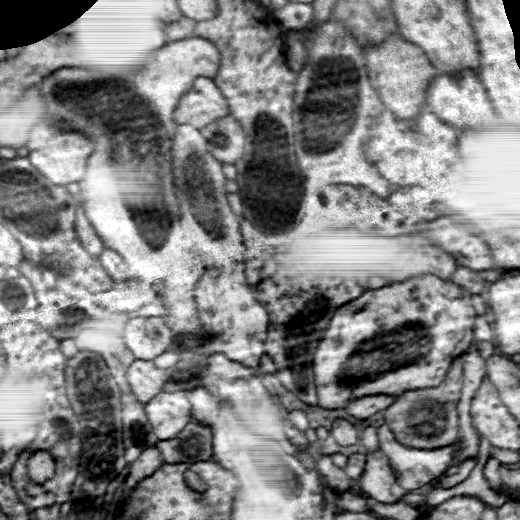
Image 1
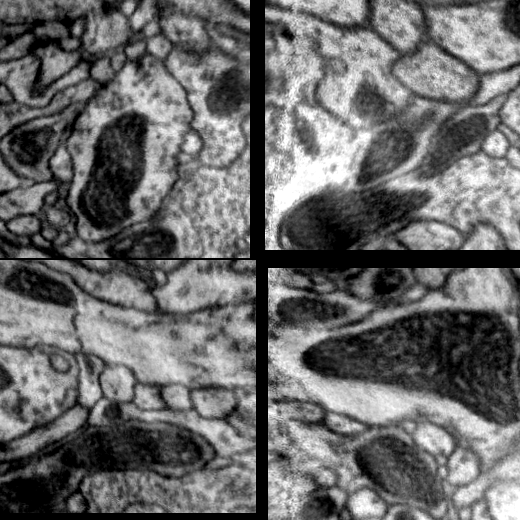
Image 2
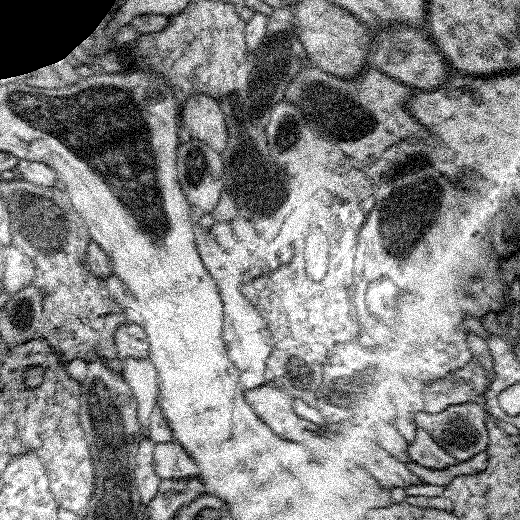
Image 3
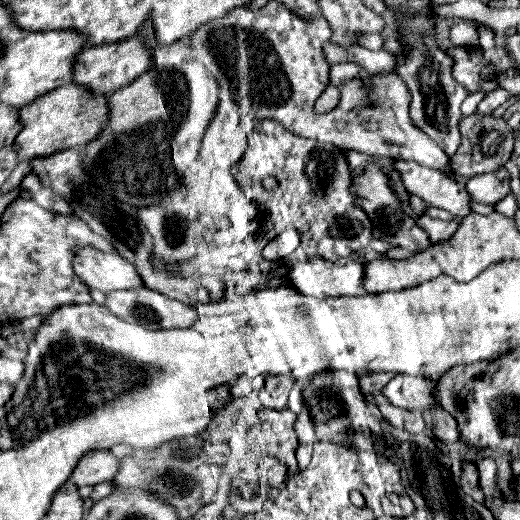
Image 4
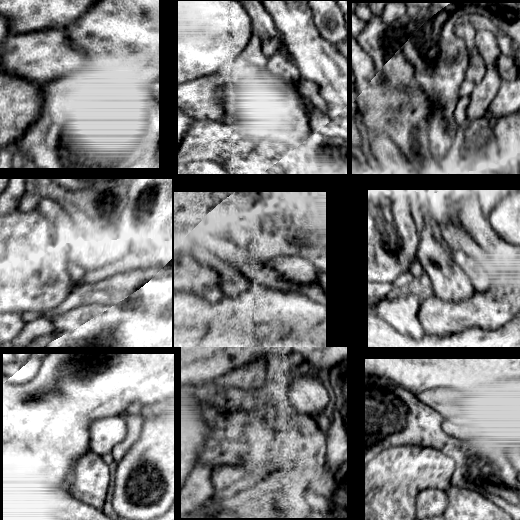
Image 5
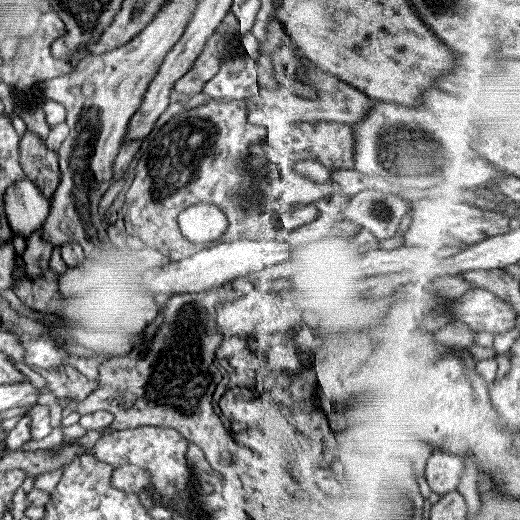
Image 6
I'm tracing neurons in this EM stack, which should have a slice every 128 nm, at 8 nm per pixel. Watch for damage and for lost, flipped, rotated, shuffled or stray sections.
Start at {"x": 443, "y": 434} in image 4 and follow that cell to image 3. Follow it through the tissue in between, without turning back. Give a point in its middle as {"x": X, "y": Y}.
{"x": 172, "y": 496}

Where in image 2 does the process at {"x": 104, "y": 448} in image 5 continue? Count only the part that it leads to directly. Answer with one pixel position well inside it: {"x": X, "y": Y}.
{"x": 435, "y": 440}

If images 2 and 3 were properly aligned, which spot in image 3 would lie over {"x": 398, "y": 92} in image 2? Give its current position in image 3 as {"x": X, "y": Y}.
{"x": 346, "y": 97}

